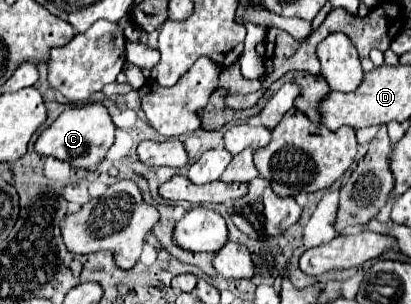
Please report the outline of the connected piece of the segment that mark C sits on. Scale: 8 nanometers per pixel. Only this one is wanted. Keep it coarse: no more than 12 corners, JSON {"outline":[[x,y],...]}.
{"outline":[[102,103],[70,107],[36,151],[72,167],[104,161],[116,125]]}

